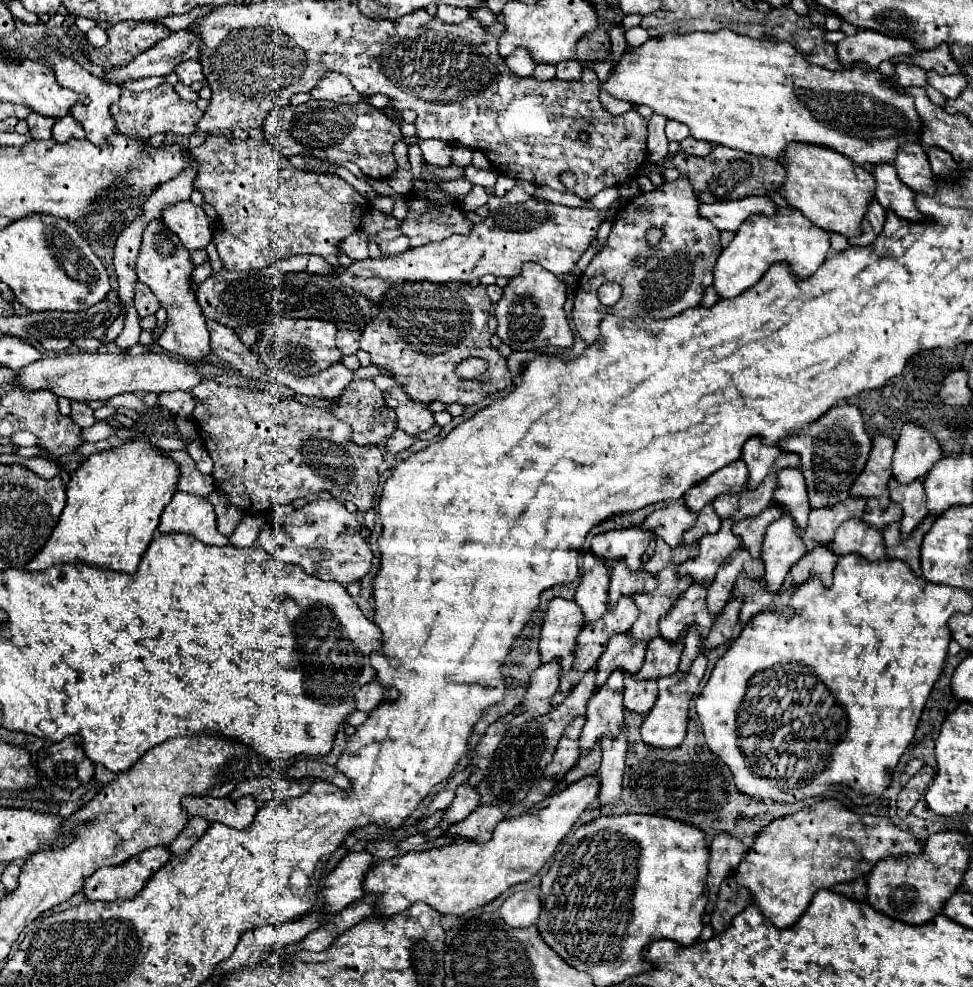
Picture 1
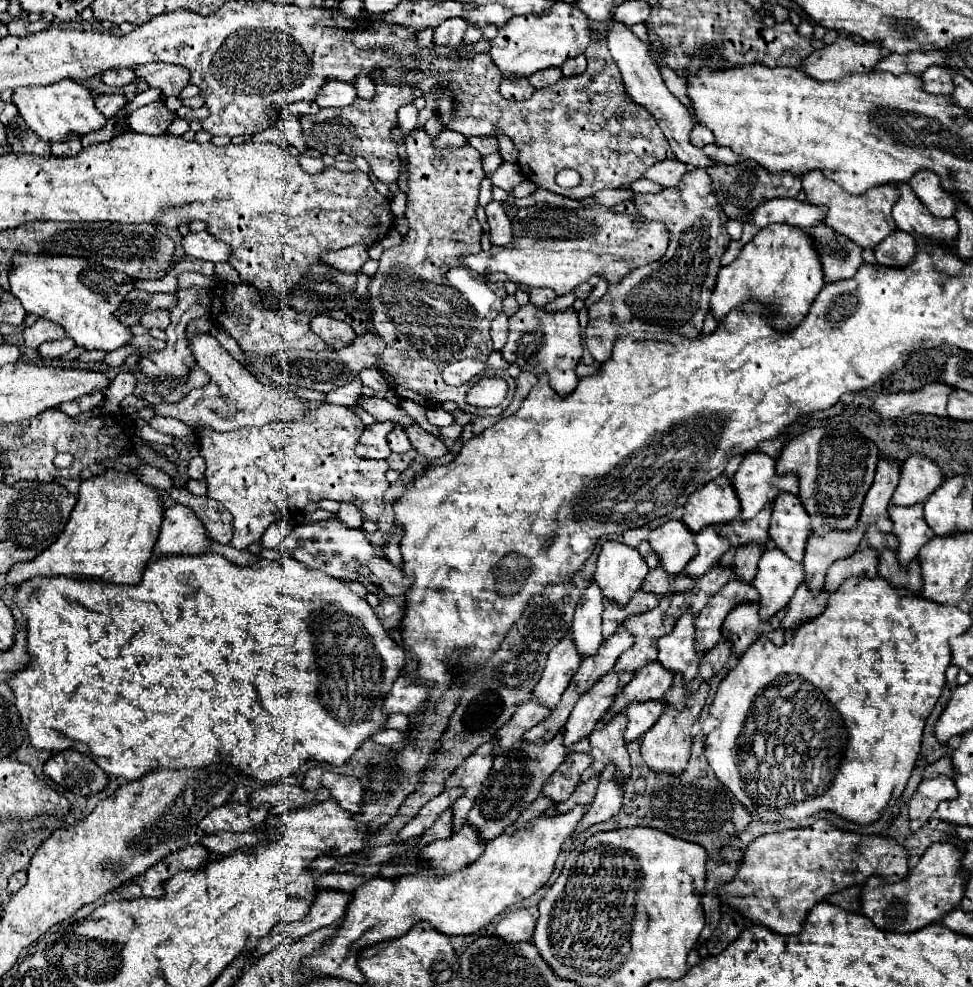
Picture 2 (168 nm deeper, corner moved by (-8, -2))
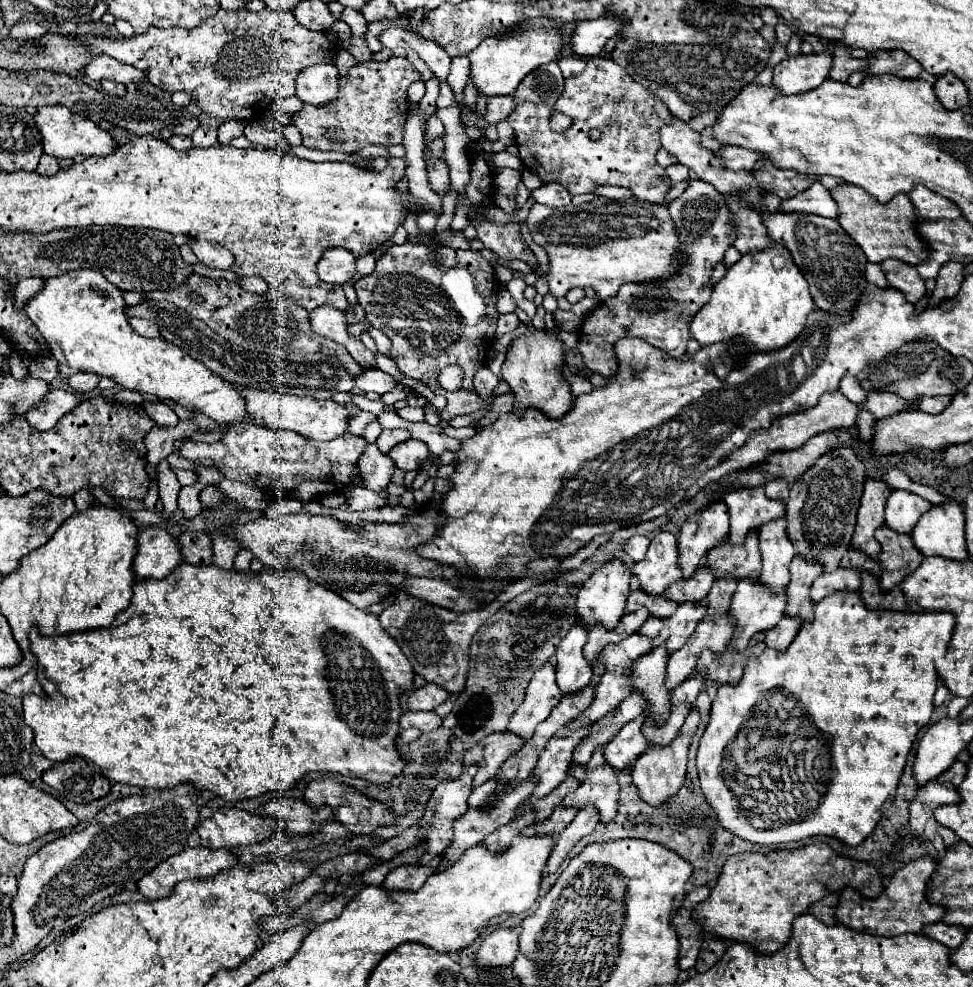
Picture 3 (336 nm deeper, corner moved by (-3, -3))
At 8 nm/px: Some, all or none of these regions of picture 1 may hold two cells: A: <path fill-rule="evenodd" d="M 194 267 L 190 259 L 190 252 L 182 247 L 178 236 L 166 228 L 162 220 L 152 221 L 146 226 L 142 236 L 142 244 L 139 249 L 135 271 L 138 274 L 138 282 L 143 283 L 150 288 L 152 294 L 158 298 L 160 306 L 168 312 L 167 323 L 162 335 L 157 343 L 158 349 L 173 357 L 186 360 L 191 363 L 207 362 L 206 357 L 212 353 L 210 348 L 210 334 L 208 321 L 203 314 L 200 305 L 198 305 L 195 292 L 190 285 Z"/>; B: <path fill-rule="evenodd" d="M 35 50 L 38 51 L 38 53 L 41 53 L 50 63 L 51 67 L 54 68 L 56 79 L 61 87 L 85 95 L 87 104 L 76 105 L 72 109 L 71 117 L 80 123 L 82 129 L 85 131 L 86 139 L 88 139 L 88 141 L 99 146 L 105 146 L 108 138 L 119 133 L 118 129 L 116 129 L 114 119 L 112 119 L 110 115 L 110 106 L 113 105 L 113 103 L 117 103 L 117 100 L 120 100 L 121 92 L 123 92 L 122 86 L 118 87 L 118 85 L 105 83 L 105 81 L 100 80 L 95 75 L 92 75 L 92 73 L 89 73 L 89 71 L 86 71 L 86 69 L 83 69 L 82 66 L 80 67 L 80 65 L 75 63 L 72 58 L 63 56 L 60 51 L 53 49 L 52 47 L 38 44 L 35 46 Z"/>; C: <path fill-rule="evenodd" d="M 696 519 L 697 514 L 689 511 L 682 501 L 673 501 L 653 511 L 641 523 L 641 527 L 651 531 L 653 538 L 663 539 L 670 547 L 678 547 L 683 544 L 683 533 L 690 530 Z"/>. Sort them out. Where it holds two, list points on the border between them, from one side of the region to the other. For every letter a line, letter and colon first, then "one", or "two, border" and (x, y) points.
A: one
B: one
C: one

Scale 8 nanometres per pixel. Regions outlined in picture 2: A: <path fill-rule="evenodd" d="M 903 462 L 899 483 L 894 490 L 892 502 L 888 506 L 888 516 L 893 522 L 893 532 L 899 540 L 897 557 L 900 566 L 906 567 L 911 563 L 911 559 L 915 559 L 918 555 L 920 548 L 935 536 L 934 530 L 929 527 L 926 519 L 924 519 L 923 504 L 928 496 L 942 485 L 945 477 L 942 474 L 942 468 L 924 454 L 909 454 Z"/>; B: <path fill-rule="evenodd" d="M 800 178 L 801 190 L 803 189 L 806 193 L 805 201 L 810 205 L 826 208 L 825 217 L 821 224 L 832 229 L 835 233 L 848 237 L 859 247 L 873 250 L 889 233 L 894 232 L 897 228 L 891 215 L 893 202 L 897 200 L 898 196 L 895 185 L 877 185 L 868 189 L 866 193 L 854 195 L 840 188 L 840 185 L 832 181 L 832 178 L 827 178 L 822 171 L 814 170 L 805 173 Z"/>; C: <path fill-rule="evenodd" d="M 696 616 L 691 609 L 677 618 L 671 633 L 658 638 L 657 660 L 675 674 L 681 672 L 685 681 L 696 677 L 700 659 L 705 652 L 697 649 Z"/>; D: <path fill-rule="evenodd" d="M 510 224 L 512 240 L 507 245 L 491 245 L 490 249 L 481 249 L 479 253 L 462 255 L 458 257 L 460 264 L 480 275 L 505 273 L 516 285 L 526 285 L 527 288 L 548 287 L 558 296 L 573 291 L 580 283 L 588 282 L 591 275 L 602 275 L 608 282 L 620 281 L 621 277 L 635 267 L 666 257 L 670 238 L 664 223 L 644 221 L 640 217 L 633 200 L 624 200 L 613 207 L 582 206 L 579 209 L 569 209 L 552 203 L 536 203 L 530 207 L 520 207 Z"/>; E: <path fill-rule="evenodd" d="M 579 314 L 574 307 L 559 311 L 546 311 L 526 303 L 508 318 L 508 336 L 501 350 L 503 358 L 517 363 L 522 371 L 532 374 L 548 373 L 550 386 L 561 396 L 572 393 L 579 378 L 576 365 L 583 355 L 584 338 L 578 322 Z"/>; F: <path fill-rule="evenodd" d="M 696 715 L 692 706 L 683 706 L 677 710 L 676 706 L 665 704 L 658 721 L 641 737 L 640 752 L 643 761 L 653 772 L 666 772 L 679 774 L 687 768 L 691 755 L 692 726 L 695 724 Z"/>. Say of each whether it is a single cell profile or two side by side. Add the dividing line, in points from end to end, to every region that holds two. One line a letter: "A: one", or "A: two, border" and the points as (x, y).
A: two, border (891, 504), (909, 505), (915, 502), (922, 504)
B: one
C: one
D: one
E: one
F: one

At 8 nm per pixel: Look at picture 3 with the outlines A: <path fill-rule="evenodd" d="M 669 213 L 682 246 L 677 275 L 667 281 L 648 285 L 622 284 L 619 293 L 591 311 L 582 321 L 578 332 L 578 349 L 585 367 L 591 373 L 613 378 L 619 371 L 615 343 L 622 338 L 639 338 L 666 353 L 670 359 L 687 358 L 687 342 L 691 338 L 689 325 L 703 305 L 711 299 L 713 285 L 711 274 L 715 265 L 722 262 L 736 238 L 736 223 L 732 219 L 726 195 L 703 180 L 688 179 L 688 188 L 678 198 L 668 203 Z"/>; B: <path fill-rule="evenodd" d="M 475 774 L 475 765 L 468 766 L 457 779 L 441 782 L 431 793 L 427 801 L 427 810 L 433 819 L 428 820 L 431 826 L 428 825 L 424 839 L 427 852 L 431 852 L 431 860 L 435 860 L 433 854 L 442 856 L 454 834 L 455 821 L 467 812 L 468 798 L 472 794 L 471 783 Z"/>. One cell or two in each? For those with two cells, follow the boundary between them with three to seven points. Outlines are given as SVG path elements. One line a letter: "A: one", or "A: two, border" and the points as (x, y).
A: one
B: one

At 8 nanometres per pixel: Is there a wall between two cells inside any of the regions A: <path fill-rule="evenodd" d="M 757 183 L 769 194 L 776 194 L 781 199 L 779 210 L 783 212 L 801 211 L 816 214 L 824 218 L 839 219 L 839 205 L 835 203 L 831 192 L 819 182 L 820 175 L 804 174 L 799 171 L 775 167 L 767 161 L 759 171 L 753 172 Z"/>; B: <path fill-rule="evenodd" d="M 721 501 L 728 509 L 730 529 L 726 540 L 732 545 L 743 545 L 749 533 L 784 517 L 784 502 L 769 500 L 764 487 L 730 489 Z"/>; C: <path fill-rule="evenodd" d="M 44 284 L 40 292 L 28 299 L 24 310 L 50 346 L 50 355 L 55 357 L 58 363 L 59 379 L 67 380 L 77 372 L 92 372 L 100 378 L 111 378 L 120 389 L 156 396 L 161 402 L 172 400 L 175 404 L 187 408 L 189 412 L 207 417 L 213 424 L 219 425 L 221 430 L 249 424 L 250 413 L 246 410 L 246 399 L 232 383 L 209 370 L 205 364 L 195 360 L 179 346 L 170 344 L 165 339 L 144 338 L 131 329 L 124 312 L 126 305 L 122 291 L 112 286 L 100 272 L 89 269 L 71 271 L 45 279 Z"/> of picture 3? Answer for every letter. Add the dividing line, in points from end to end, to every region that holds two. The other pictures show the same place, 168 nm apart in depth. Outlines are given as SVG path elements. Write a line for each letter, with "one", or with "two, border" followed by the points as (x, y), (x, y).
A: two, border (818, 181), (813, 182), (804, 190), (782, 201)
B: one
C: one

